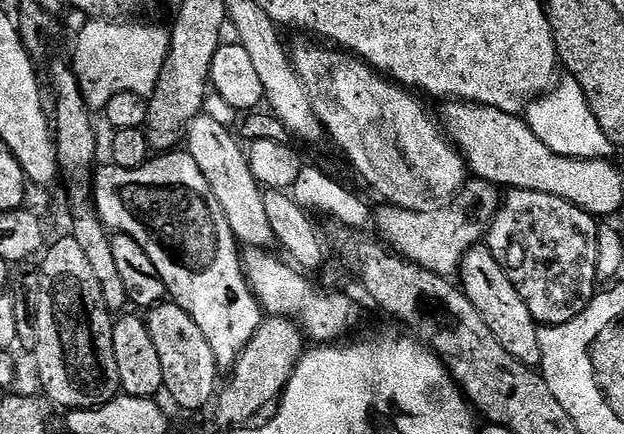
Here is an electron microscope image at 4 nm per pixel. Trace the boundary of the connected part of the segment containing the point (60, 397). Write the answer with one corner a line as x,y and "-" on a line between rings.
65,237
50,242
44,257
37,296
35,345
31,349
31,355
37,358
40,390
50,404
58,403
64,409
101,407
121,391
113,344
114,316
103,301
103,289
99,289
99,281
79,241

